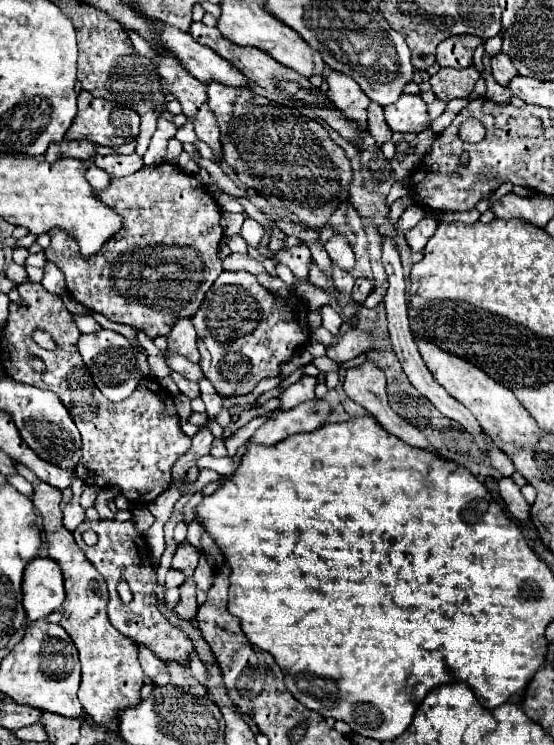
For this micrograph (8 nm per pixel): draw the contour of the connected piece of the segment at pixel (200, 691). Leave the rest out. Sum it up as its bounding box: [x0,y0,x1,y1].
[166,663,206,697]

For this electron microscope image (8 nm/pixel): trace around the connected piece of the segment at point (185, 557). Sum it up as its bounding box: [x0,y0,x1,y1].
[172,543,200,577]

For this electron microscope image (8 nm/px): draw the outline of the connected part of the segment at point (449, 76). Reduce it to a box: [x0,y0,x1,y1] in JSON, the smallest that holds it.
[430,67,480,101]

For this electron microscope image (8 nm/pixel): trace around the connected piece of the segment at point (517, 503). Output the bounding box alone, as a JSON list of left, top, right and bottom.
[500,479,530,521]

